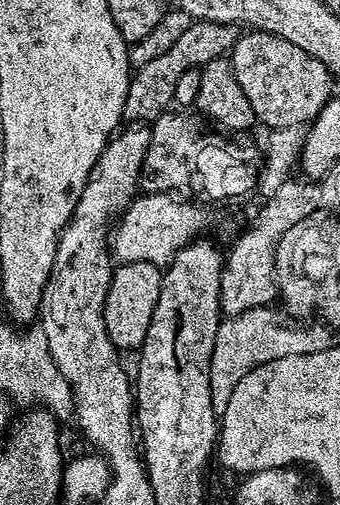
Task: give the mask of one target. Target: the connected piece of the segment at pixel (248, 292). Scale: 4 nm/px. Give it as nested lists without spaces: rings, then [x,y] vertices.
[[[267,207],[257,229],[251,231],[251,234],[244,235],[239,246],[230,244],[223,267],[221,311],[224,316],[230,317],[254,307],[274,304],[275,295],[280,294],[277,264],[271,260],[274,241],[278,239],[283,228],[290,227],[304,212],[307,212],[307,207]]]

